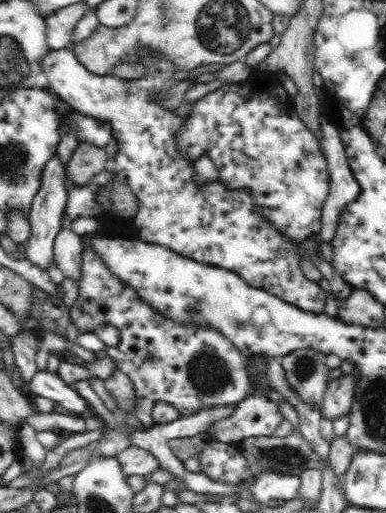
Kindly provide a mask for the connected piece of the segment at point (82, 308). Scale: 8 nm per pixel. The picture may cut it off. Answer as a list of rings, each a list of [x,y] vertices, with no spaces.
[[[110,184],[95,187],[96,203],[102,209],[96,220],[100,230],[82,235],[83,263],[81,263],[78,297],[69,308],[70,320],[82,333],[91,333],[99,325],[113,325],[119,330],[120,341],[116,346],[107,346],[106,355],[134,385],[136,406],[134,413],[145,429],[155,425],[151,412],[155,403],[166,401],[175,407],[182,417],[189,417],[199,410],[215,406],[236,405],[248,396],[251,385],[247,374],[250,356],[243,354],[229,338],[211,326],[179,324],[155,310],[145,302],[135,288],[127,286],[115,276],[91,248],[93,237],[122,237],[139,239],[130,220],[119,217],[111,204]]]

